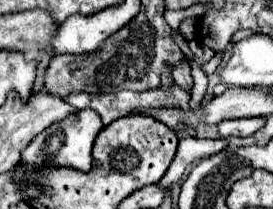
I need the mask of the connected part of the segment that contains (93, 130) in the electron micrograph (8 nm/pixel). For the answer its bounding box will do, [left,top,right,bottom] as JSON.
[21,108,103,172]

